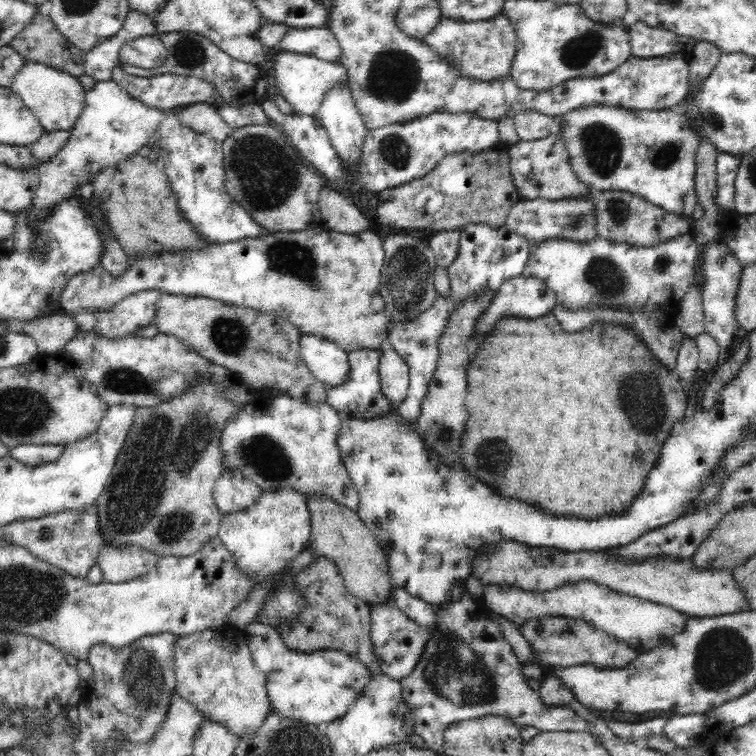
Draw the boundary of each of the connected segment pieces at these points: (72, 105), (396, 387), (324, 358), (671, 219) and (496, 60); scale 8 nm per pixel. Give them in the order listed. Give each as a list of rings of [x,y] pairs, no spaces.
[[[26,61],[24,66],[21,66],[18,69],[18,72],[14,75],[10,87],[12,91],[14,91],[14,94],[22,99],[24,106],[31,110],[31,113],[42,125],[42,128],[46,133],[73,128],[85,105],[84,87],[75,76],[72,76],[66,72],[60,72],[51,66],[37,63],[36,61]]]
[[[394,349],[383,350],[379,356],[379,375],[384,398],[398,407],[408,392],[409,366]]]
[[[301,333],[299,345],[303,361],[321,383],[336,386],[346,380],[349,353],[340,348],[339,344]]]
[[[590,189],[590,196],[593,198],[597,215],[597,238],[648,248],[648,246],[662,244],[662,242],[668,242],[676,236],[684,236],[684,233],[692,232],[693,219],[665,212],[649,204],[639,195],[632,195],[623,191],[596,191]]]
[[[503,13],[490,20],[474,22],[455,21],[442,17],[432,32],[424,36],[423,41],[428,43],[442,59],[446,59],[452,67],[460,71],[462,77],[480,81],[507,77],[517,49],[516,29]]]

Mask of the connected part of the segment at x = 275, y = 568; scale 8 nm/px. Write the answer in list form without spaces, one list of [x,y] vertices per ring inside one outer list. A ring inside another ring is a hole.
[[[292,487],[261,491],[261,495],[252,506],[222,515],[219,523],[220,528],[217,536],[220,537],[224,547],[232,553],[232,557],[236,559],[236,567],[244,575],[254,577],[256,583],[264,582],[288,567],[307,548],[311,525],[305,496]]]

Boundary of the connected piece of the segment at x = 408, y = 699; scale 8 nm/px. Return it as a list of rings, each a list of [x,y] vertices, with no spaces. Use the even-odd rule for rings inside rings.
[[[464,590],[460,600],[438,604],[434,606],[434,611],[441,617],[441,621],[434,628],[429,629],[430,638],[426,640],[424,653],[418,665],[412,669],[406,679],[400,681],[402,698],[413,714],[413,730],[422,736],[426,746],[442,753],[444,731],[450,724],[488,715],[511,718],[518,728],[536,727],[542,732],[586,731],[598,738],[594,727],[576,715],[569,706],[546,705],[542,702],[540,693],[530,688],[528,678],[522,674],[522,665],[510,644],[506,642],[498,623],[490,615],[480,614],[482,608],[478,608],[477,600],[474,600],[467,590]]]

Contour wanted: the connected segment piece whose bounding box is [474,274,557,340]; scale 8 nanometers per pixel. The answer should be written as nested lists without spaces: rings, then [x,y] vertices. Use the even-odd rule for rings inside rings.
[[[523,274],[508,280],[505,280],[500,288],[495,292],[489,308],[479,317],[474,324],[474,335],[483,340],[493,331],[495,324],[502,318],[522,318],[523,320],[532,320],[545,315],[549,315],[554,304],[556,304],[556,295],[552,289],[546,286],[544,281],[536,277],[525,277]]]

